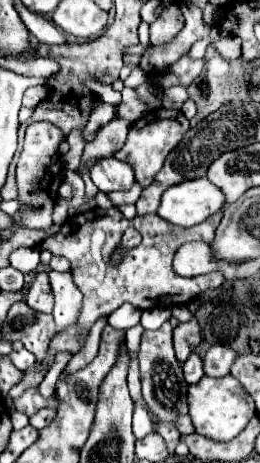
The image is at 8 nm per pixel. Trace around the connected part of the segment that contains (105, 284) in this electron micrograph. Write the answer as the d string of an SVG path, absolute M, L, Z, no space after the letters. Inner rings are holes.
M92 208L88 212L70 216L62 224L60 232L48 236L40 244L40 248L46 248L52 254L64 256L72 262L70 272L72 272L74 284L84 294L84 300L82 300L82 308L80 308L76 322L52 338L48 352L46 352L46 360L38 362L38 366L48 370L54 364L56 356L62 352L68 352L70 356L74 356L86 342L86 336L88 336L88 330L92 328L92 324L100 316L112 314L124 302L130 302L140 310L154 308L154 306L176 306L176 304L186 304L186 302L194 300L196 296L200 296L206 290L220 288L220 284L224 282L222 272L212 272L212 274L194 276L194 278L182 278L172 270L172 254L184 242L190 242L190 240L212 242L214 230L220 224L220 218L222 218L222 212L218 212L216 216L210 216L210 220L206 220L194 228L178 228L176 224L162 220L158 214L146 214L146 216L136 216L134 220L128 220L128 218L124 218L124 214L118 208L110 208L110 210ZM126 228L136 228L140 234L158 234L158 242L144 238L140 242L140 246L130 250L118 266L112 266L110 254L120 238L118 234L124 234ZM92 234L104 234L104 236L96 238L92 242Z

